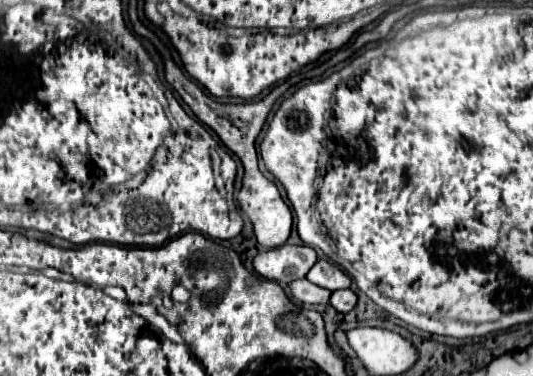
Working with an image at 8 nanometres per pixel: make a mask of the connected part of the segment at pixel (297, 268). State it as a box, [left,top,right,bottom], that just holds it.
[253,245,317,283]

